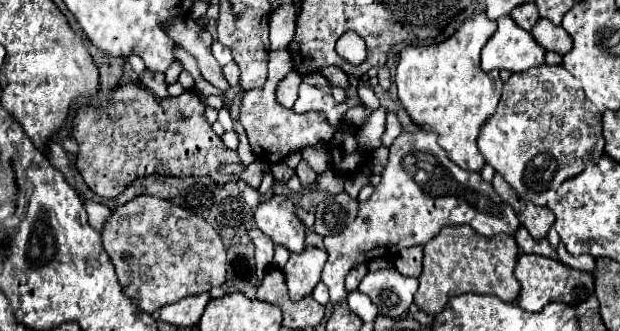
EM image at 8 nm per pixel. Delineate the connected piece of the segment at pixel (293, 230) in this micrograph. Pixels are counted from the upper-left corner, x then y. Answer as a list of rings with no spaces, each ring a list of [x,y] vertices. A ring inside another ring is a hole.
[[[274,195],[254,211],[256,227],[266,233],[276,245],[288,247],[292,253],[300,253],[304,247],[304,223],[294,215],[294,203],[284,195]]]

